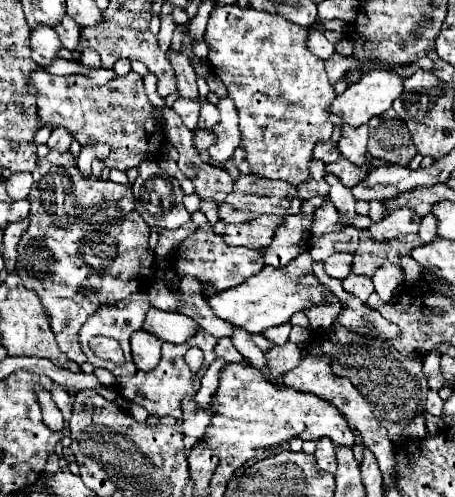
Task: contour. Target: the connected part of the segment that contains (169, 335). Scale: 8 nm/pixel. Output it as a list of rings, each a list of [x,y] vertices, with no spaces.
[[[152,307],[146,313],[142,329],[156,335],[162,341],[186,343],[190,339],[190,335],[196,335],[200,325],[188,315],[174,313],[174,311],[162,311],[162,309]]]

